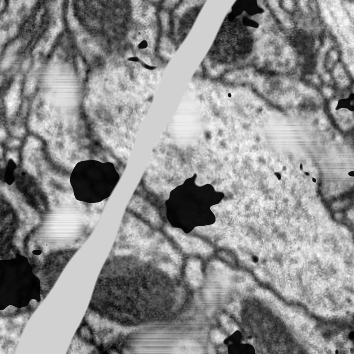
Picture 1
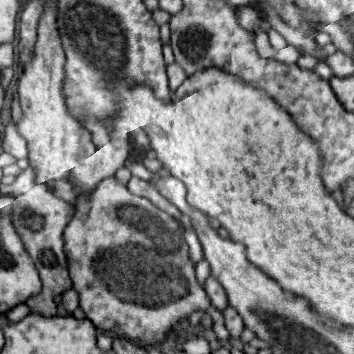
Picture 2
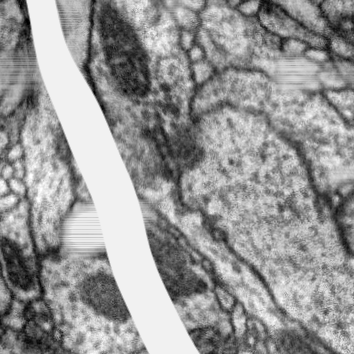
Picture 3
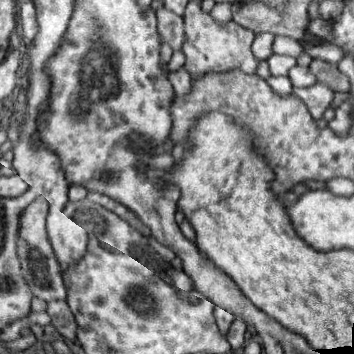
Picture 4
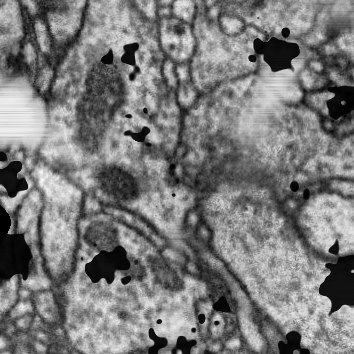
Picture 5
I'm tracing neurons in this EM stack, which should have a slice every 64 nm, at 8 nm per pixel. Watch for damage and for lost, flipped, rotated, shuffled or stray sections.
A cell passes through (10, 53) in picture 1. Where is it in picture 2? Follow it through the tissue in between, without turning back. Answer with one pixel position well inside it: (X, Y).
(3, 57)

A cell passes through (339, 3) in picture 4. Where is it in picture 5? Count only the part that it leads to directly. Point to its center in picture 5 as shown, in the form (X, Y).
(342, 7)

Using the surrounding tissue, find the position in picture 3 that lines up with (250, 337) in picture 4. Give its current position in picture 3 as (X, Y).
(250, 325)

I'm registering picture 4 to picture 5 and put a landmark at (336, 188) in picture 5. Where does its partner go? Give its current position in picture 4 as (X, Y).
(321, 185)

